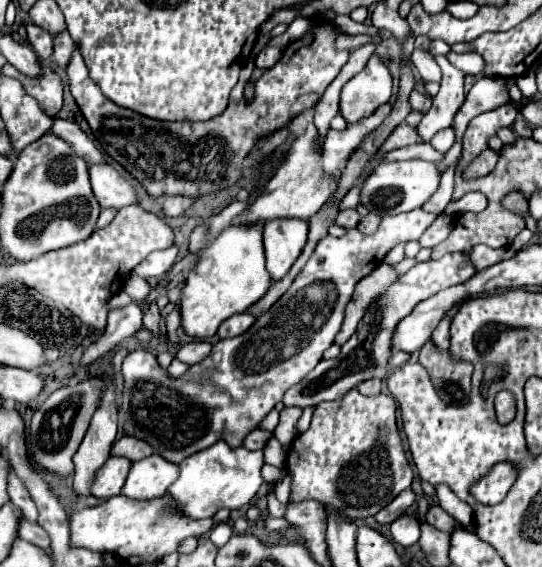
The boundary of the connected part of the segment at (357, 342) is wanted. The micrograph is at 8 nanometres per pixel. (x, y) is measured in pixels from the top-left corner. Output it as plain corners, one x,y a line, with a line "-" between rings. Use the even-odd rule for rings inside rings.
460,252
446,254
440,260
418,262
368,306
366,314
362,316
358,324
358,332
354,332
354,336
346,344
342,344
338,358
320,360
320,364
300,384
292,386
284,394
284,400
282,400
284,406
306,408
306,406
316,406
324,400
340,400
344,394
348,394
352,388
356,388
356,384
364,380
370,380
370,378
384,380
386,374
390,372
388,360
392,356
392,334
398,322
406,318
418,302
434,296
436,292
444,288
466,282
472,274
476,274
472,262
468,260
468,256
462,256

